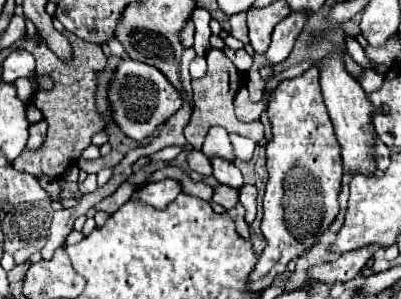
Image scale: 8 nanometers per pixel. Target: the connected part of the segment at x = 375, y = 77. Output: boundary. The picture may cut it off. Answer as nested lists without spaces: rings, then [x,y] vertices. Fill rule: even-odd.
[[[366,69],[363,70],[359,83],[362,89],[367,94],[370,94],[378,90],[382,86],[383,81],[384,81],[384,76],[379,75],[379,73],[377,73],[376,71]]]

